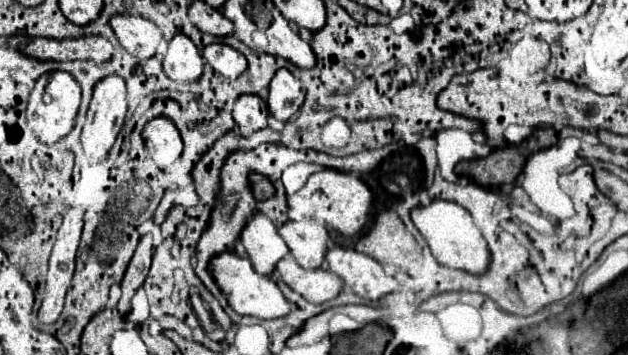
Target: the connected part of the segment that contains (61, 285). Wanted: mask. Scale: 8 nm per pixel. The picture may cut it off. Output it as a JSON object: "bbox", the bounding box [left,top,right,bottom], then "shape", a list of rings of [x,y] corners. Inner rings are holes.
{"bbox":[38,207,84,325],"shape":[[[70,207],[58,229],[58,237],[56,237],[56,243],[50,255],[46,295],[38,311],[40,323],[46,323],[46,325],[54,323],[58,321],[62,313],[64,297],[66,297],[66,291],[74,275],[76,251],[80,245],[82,227],[84,227],[84,211],[80,207]]]}

